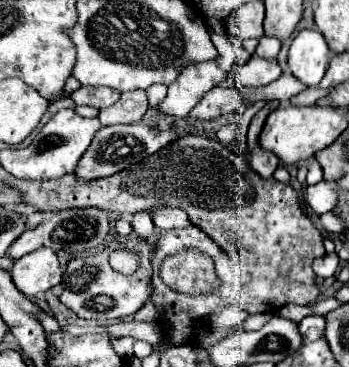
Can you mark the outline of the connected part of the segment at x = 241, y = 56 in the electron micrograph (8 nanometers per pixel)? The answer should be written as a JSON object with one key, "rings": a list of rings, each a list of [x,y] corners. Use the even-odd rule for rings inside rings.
{"rings":[[[227,35],[228,39],[230,39],[230,42],[232,45],[236,47],[236,61],[235,63],[238,65],[245,64],[251,57],[251,55],[244,49],[242,41],[238,39],[237,37]]]}

